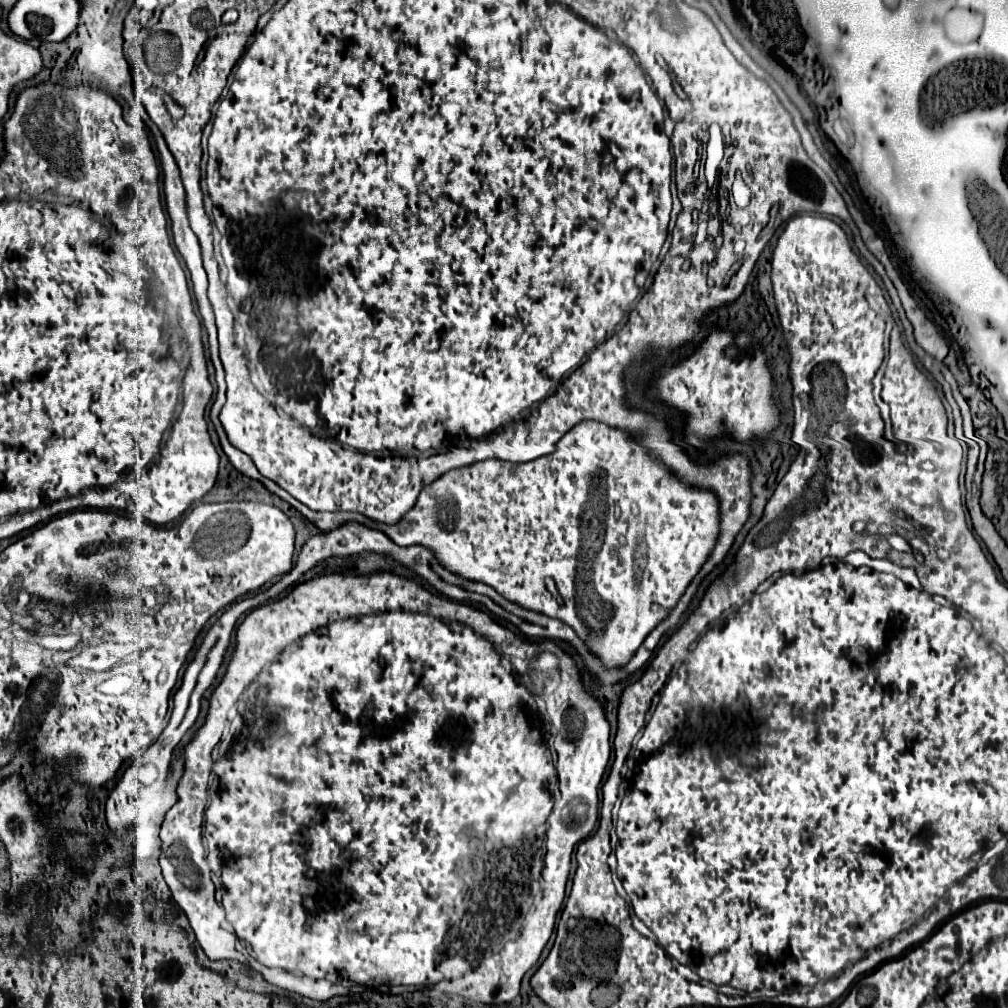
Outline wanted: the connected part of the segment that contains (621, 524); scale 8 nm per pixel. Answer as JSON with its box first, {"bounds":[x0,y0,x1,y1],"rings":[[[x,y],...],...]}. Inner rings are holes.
{"bounds":[143,114,720,667],"rings":[[[147,114],[147,120],[143,120],[147,125],[150,133],[156,141],[156,147],[158,147],[158,153],[160,159],[162,159],[162,169],[164,169],[164,195],[166,195],[166,209],[168,209],[168,215],[170,215],[170,221],[172,221],[172,233],[174,233],[174,243],[180,251],[180,255],[184,257],[186,261],[186,267],[190,269],[190,277],[192,277],[192,287],[194,287],[194,297],[196,297],[196,303],[198,303],[198,309],[200,309],[200,315],[202,315],[202,321],[204,321],[204,327],[208,331],[208,343],[210,343],[210,357],[212,357],[212,363],[214,363],[215,369],[215,382],[217,385],[217,392],[214,399],[214,407],[211,407],[210,420],[214,423],[216,432],[218,434],[220,445],[224,449],[224,453],[228,455],[230,463],[244,475],[248,475],[250,479],[256,479],[260,483],[264,483],[264,487],[268,491],[272,491],[274,495],[278,495],[280,499],[288,501],[294,509],[298,509],[308,521],[312,521],[320,531],[332,531],[336,525],[342,525],[346,521],[358,521],[362,525],[368,525],[372,529],[380,529],[384,531],[396,545],[402,545],[402,547],[408,547],[408,545],[426,545],[430,549],[434,549],[440,557],[440,561],[454,573],[460,573],[462,577],[468,577],[468,579],[474,579],[474,581],[484,581],[488,585],[492,585],[496,591],[500,591],[506,599],[514,601],[514,603],[520,603],[522,607],[526,609],[532,609],[532,611],[542,611],[550,617],[558,617],[560,621],[568,623],[576,633],[582,635],[582,639],[588,643],[588,647],[600,655],[600,659],[608,665],[608,667],[616,667],[616,665],[624,665],[632,655],[634,651],[640,647],[640,643],[644,641],[644,637],[654,629],[654,625],[658,625],[660,621],[664,621],[664,617],[670,613],[672,605],[676,605],[676,597],[684,593],[684,589],[688,587],[688,581],[692,581],[692,577],[700,571],[700,565],[706,561],[708,557],[708,551],[712,551],[712,545],[718,537],[718,527],[720,527],[720,513],[718,513],[718,499],[714,493],[708,493],[704,489],[694,489],[694,487],[688,487],[684,485],[682,481],[678,481],[672,473],[668,473],[664,469],[664,465],[660,465],[656,459],[652,459],[644,447],[640,447],[634,439],[630,441],[630,437],[624,433],[624,431],[616,431],[616,429],[610,429],[606,425],[598,425],[596,421],[582,421],[578,423],[576,427],[572,427],[556,445],[556,451],[550,453],[550,455],[544,455],[540,459],[534,459],[534,461],[528,461],[528,463],[510,463],[510,461],[502,461],[502,459],[486,459],[486,461],[478,461],[474,463],[472,467],[460,467],[460,469],[452,469],[448,473],[444,473],[440,479],[432,481],[430,485],[426,485],[426,489],[420,491],[418,495],[418,501],[416,505],[396,523],[396,525],[386,525],[386,523],[378,523],[378,521],[372,521],[360,513],[350,513],[350,511],[336,511],[336,513],[328,513],[328,511],[312,511],[308,509],[306,505],[302,505],[300,501],[296,501],[292,495],[288,495],[282,487],[278,487],[274,481],[262,477],[254,465],[254,461],[238,451],[234,445],[230,445],[230,441],[226,439],[226,433],[222,429],[222,423],[218,421],[218,413],[220,409],[224,407],[224,393],[226,393],[226,381],[224,381],[224,369],[222,369],[222,363],[220,363],[220,357],[218,357],[218,339],[216,339],[216,323],[214,323],[214,313],[212,313],[212,305],[206,297],[206,287],[208,287],[208,281],[206,281],[206,271],[202,267],[202,257],[200,257],[200,243],[198,243],[198,237],[194,235],[194,231],[190,229],[190,223],[188,223],[188,213],[186,213],[186,191],[184,191],[184,185],[182,185],[182,179],[180,177],[180,171],[172,153],[166,144],[166,141],[150,120]]]}

